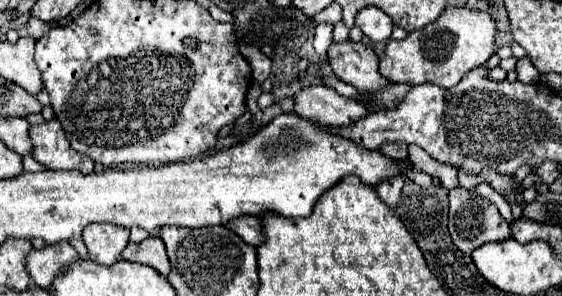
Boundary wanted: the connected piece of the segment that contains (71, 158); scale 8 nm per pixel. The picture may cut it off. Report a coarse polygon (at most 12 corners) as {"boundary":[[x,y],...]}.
{"boundary":[[57,119],[33,125],[31,157],[47,169],[91,173]]}

